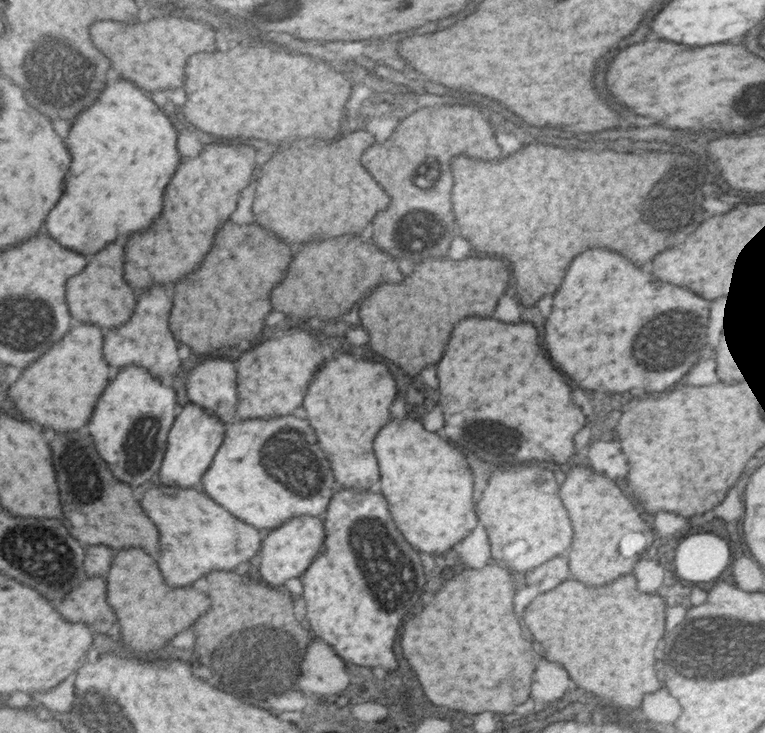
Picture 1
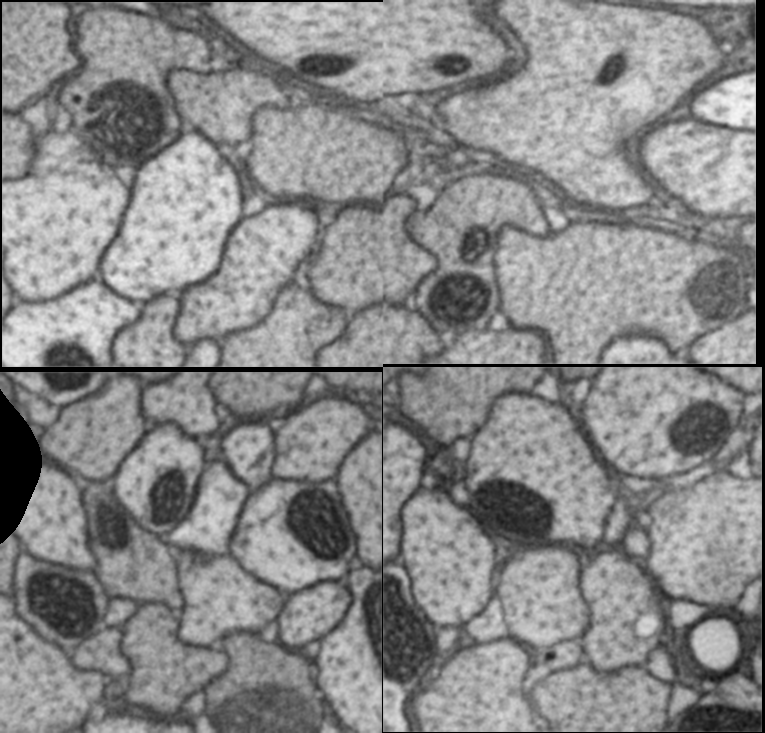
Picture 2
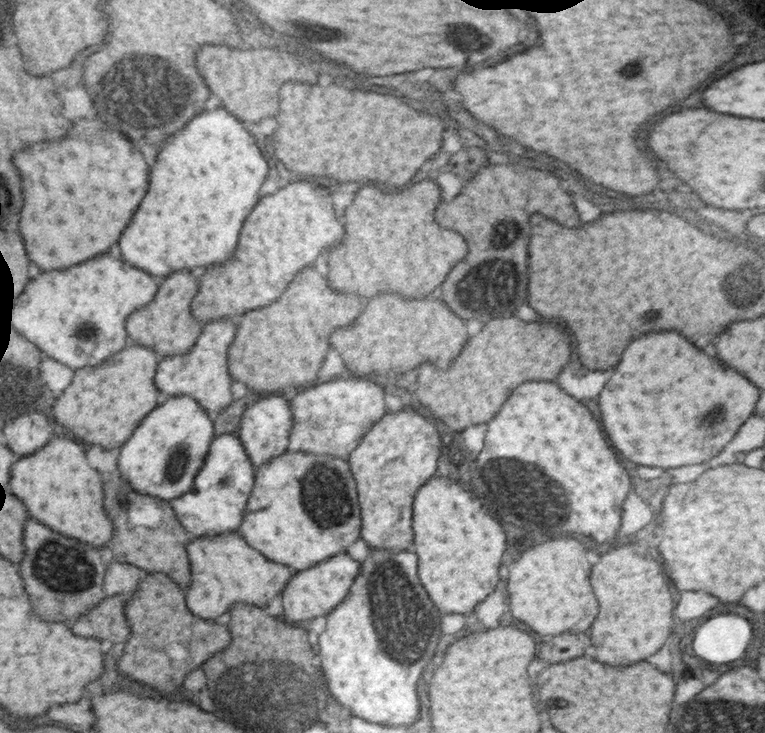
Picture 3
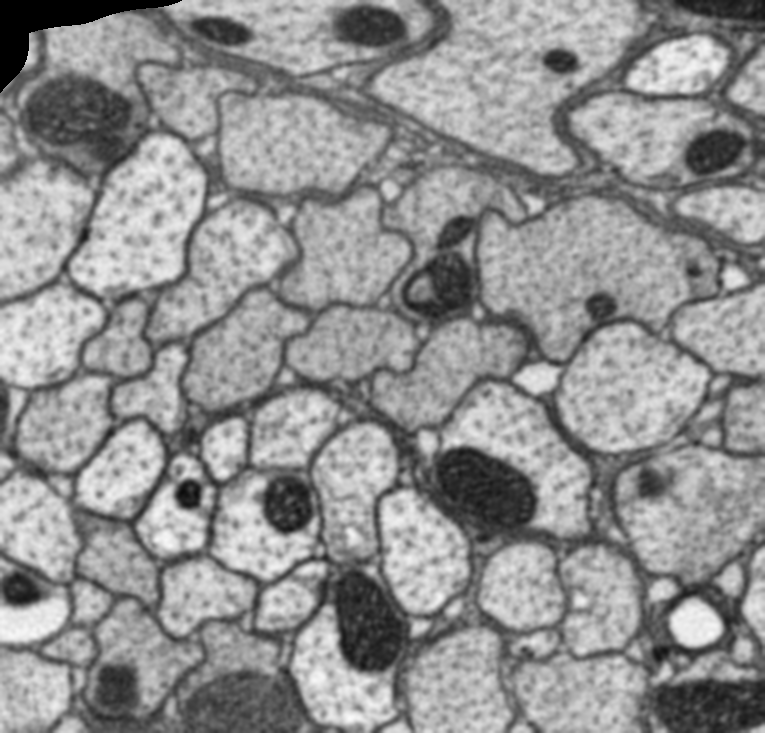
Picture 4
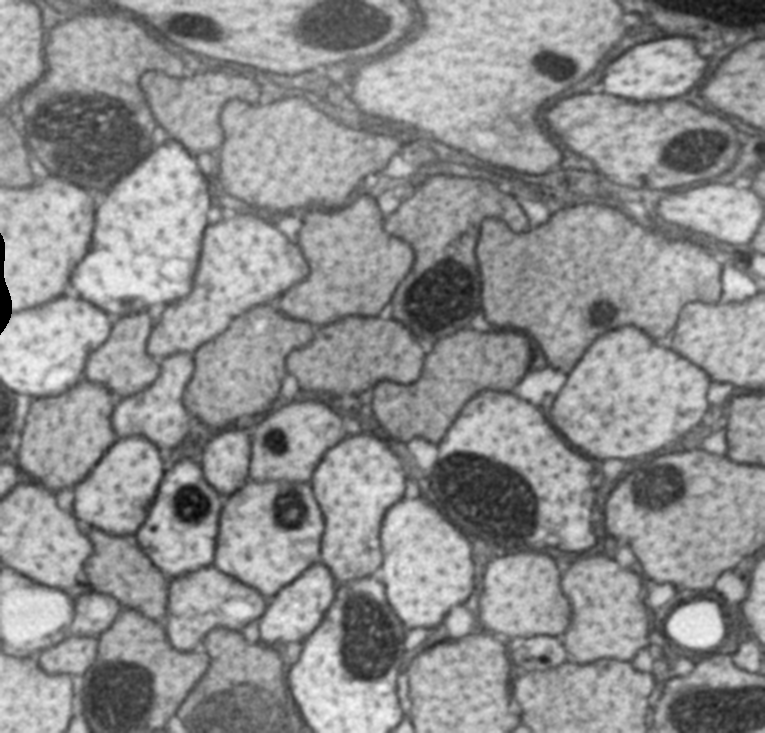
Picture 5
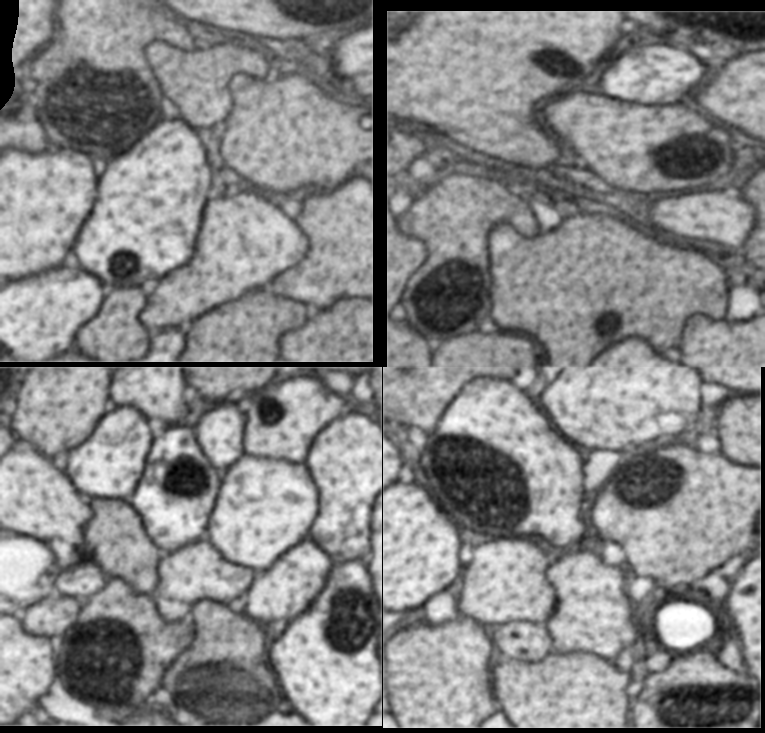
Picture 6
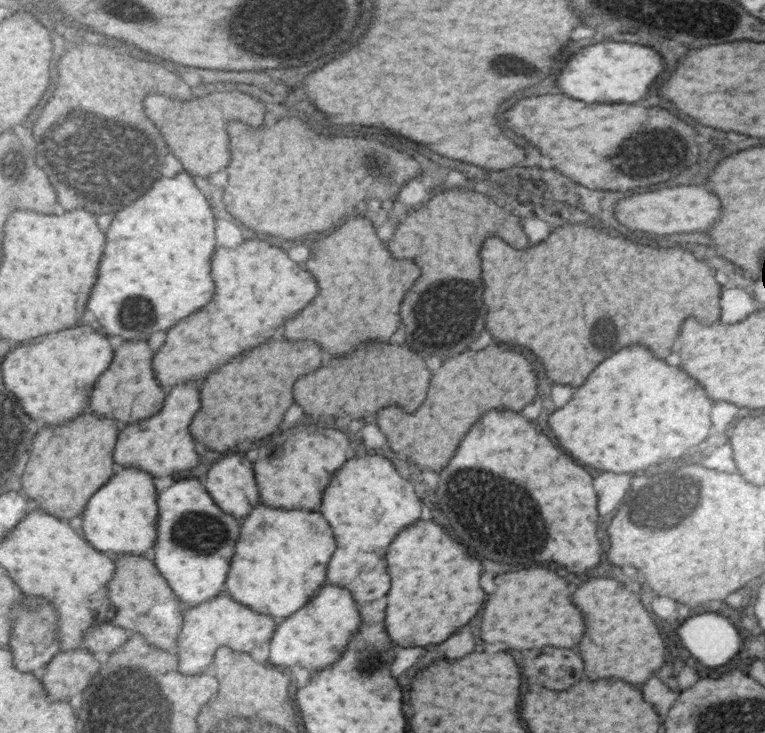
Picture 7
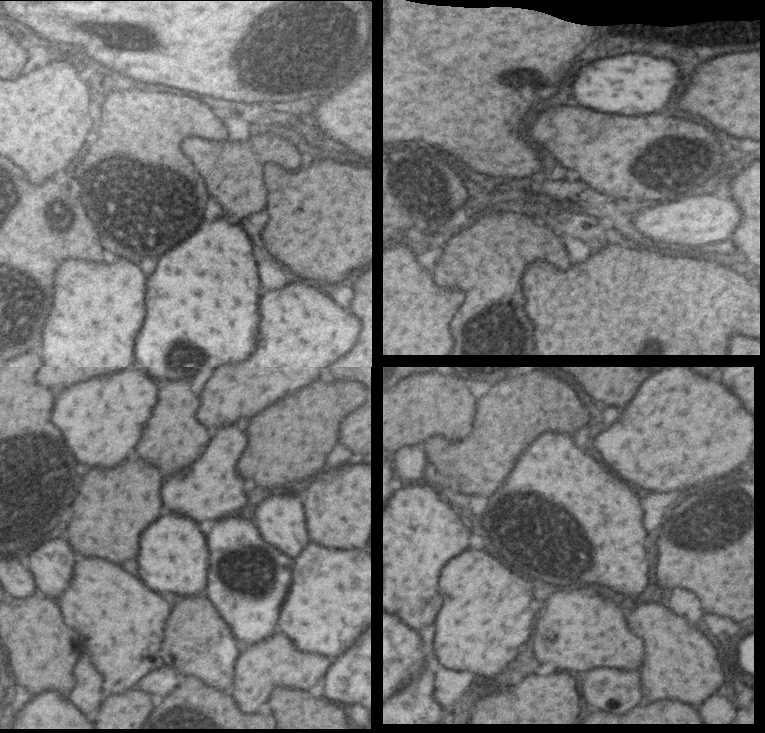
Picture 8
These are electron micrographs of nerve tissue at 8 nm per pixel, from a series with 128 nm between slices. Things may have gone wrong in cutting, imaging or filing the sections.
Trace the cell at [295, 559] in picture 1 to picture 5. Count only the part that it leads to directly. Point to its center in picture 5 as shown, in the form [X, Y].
[296, 613]

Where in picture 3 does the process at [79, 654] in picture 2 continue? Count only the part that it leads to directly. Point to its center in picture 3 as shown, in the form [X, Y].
[109, 622]

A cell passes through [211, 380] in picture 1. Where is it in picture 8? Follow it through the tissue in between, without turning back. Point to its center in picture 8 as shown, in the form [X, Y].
[283, 520]

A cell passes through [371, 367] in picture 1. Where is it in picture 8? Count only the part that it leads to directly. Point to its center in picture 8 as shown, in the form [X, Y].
[418, 535]

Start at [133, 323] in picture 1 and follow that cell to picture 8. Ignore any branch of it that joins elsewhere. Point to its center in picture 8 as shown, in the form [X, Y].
[213, 489]

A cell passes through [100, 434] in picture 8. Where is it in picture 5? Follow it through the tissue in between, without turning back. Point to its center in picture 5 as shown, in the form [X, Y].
[43, 353]

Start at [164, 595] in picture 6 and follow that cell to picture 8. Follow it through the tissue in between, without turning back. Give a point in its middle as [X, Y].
[277, 663]

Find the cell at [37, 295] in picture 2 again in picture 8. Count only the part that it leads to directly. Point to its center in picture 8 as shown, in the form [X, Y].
[99, 311]

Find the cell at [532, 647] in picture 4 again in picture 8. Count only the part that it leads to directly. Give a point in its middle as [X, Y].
[611, 690]

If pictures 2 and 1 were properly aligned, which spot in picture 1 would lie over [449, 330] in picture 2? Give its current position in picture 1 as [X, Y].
[413, 272]

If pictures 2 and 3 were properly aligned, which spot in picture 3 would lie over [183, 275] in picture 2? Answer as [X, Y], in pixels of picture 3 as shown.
[198, 239]

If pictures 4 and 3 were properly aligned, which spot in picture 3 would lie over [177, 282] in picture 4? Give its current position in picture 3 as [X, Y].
[230, 275]

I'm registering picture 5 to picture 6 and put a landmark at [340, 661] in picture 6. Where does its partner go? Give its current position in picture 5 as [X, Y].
[360, 693]

